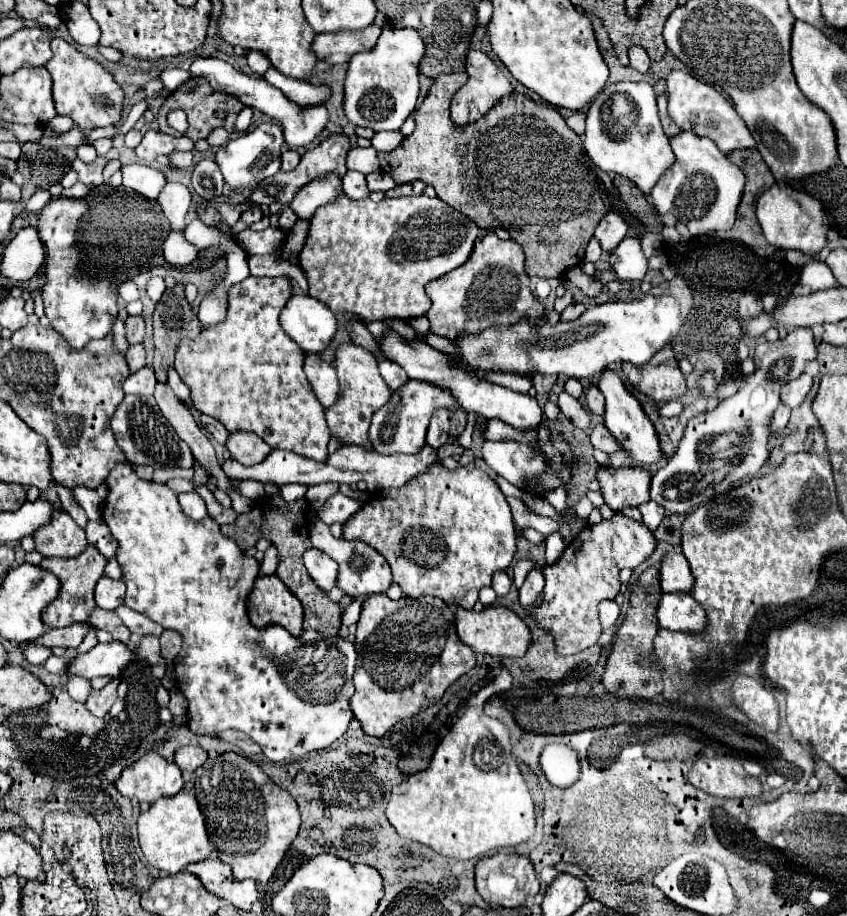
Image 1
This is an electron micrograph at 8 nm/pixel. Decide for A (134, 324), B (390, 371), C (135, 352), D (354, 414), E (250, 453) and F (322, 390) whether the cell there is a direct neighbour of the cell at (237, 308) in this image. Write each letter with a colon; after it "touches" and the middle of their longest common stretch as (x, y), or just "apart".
A: apart
B: apart
C: apart
D: touches (327, 423)
E: touches (256, 435)
F: touches (310, 385)

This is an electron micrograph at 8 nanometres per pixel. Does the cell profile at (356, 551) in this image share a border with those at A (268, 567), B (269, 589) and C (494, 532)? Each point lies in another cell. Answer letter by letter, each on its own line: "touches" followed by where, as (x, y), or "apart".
A: apart
B: apart
C: touches (376, 551)

